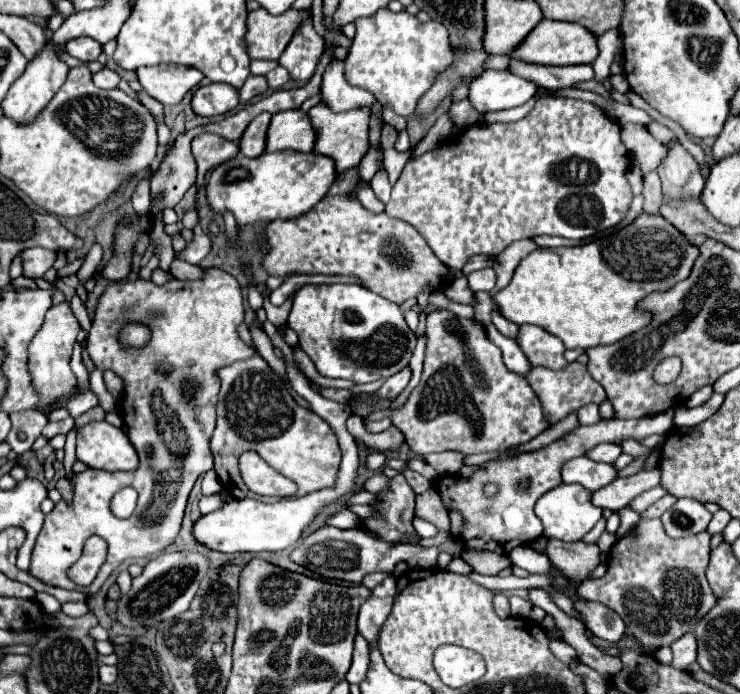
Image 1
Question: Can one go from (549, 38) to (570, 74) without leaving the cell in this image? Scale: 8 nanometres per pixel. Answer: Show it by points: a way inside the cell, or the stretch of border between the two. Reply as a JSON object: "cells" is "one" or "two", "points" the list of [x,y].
{"cells":"two","points":[[510,57],[520,59],[520,61],[526,61],[526,63],[537,63],[538,65],[566,66],[592,64]]}

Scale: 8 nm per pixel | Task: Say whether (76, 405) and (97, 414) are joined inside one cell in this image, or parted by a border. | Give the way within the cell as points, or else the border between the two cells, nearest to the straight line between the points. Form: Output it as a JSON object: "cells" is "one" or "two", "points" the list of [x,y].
{"cells":"two","points":[[75,418],[78,418],[80,417],[80,415],[86,413],[86,411],[92,410],[94,407],[99,406]]}

